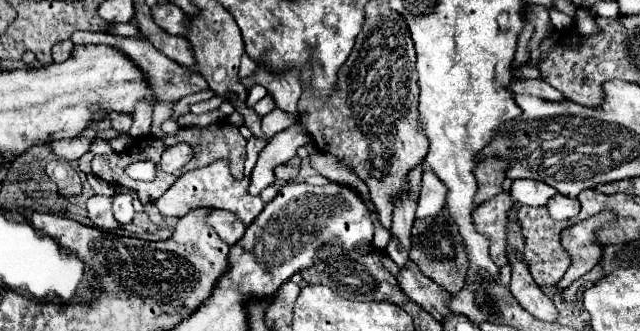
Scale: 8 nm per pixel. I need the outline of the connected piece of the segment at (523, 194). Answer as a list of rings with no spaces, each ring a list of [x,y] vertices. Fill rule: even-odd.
[[[513,180],[511,198],[523,206],[545,206],[555,190],[537,180]]]

